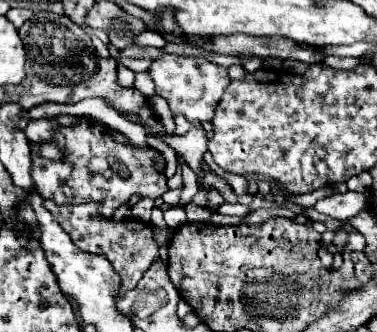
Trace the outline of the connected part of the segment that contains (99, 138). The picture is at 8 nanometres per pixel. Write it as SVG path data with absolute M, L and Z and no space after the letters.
M80 118L76 124L72 126L64 126L60 130L56 130L56 138L52 138L52 142L46 142L44 146L32 146L32 182L36 186L36 192L46 200L54 200L56 204L86 204L86 202L96 202L100 204L100 214L104 214L104 218L112 218L114 210L120 208L122 204L126 204L132 196L140 196L140 198L160 198L168 186L166 186L166 174L158 172L154 166L154 158L156 158L156 150L150 146L134 146L134 144L124 144L124 142L116 142L112 136L106 134L108 126L96 118Z

